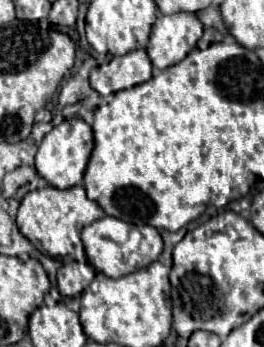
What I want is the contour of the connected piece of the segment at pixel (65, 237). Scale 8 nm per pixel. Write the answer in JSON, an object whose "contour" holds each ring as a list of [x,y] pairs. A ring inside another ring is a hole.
{"contour":[[[48,185],[44,189],[36,189],[36,191],[26,193],[26,197],[20,203],[16,223],[18,223],[20,233],[32,245],[40,247],[48,255],[58,257],[58,259],[68,257],[68,259],[84,263],[86,255],[84,255],[84,245],[82,245],[80,233],[84,227],[98,221],[100,217],[104,217],[102,207],[98,203],[92,203],[86,197],[86,191],[82,185],[70,187],[70,189],[56,189],[56,187]]]}

